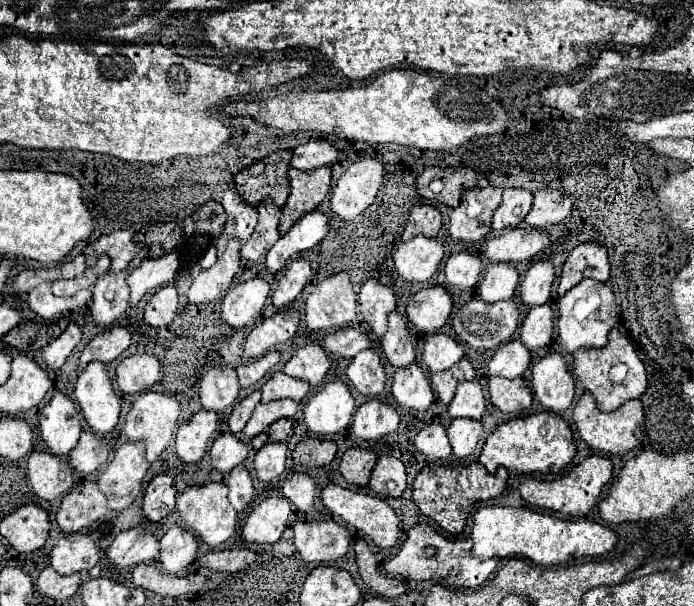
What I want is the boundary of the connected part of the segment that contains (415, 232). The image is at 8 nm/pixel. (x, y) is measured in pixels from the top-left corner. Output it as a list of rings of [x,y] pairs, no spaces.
[[[417,204],[411,208],[407,224],[401,234],[401,242],[409,242],[415,236],[427,236],[435,238],[441,228],[441,214],[437,208],[427,206],[427,204]]]

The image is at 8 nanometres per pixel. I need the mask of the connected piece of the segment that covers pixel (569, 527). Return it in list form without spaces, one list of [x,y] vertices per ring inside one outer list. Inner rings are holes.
[[[487,506],[479,508],[473,516],[473,552],[481,560],[487,558],[507,558],[507,556],[527,556],[535,564],[563,564],[571,558],[579,556],[599,556],[603,552],[611,552],[617,544],[617,534],[601,526],[597,522],[577,520],[567,522],[553,518],[549,514],[539,514],[527,508],[501,508],[501,506]]]

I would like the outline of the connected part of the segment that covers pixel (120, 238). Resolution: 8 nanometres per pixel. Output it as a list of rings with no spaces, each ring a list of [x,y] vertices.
[[[119,230],[119,232],[113,232],[109,236],[99,238],[93,244],[93,248],[99,254],[107,254],[111,258],[109,272],[123,270],[137,256],[137,252],[139,252],[137,244],[133,242],[133,234],[129,230]]]

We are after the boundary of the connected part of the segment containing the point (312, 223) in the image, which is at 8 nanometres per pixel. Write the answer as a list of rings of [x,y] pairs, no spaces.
[[[319,210],[305,214],[285,236],[279,238],[279,242],[269,250],[265,258],[265,268],[271,274],[277,274],[285,268],[289,260],[293,260],[299,252],[313,248],[323,240],[329,228],[329,218],[321,214]]]

